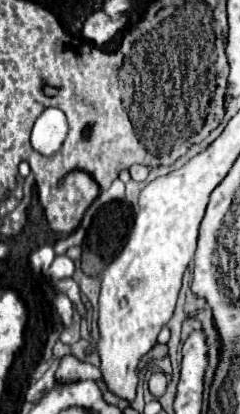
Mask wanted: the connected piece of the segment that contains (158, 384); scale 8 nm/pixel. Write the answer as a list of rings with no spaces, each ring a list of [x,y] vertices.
[[[153,373],[151,379],[149,379],[149,389],[155,397],[161,397],[165,393],[165,387],[167,387],[167,377],[163,373]]]

